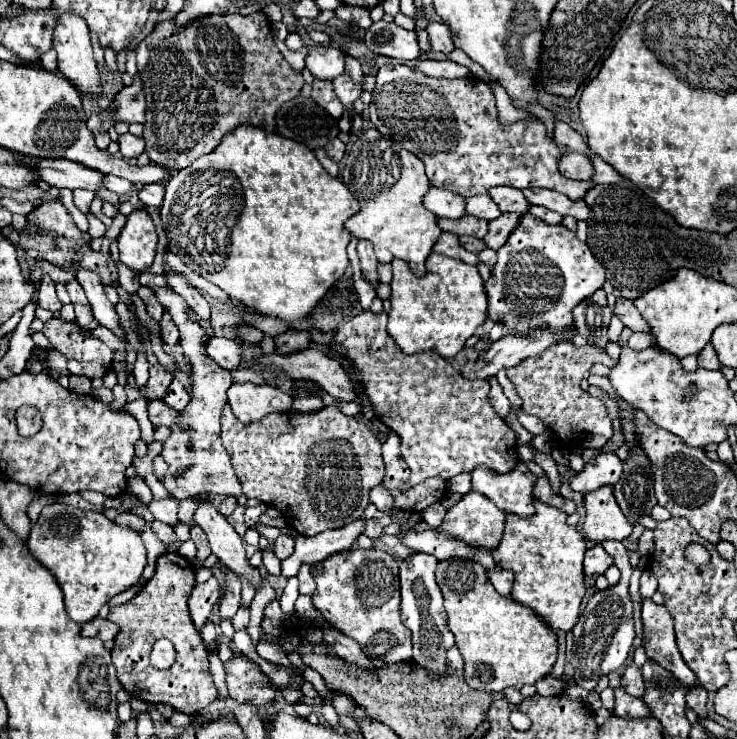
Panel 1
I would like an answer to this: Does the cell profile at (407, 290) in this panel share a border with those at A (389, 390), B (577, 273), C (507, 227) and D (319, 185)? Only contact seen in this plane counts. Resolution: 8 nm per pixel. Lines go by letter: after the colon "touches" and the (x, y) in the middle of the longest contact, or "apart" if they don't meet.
A: touches (403, 351)
B: touches (487, 299)
C: apart
D: apart

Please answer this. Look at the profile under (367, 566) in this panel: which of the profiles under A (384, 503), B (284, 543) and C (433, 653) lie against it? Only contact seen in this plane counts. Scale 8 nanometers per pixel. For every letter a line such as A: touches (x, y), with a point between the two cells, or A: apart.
A: apart
B: apart
C: touches (399, 612)

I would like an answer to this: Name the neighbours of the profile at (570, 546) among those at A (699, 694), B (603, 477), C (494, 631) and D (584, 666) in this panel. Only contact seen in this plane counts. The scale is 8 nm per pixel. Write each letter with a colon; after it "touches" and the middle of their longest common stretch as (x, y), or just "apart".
A: apart
B: apart
C: touches (535, 612)
D: touches (577, 620)

